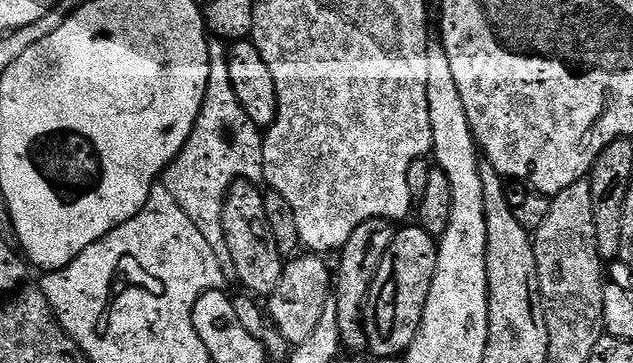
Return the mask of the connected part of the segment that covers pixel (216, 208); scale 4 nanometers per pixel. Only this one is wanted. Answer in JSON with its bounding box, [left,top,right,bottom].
[162,38,264,281]

